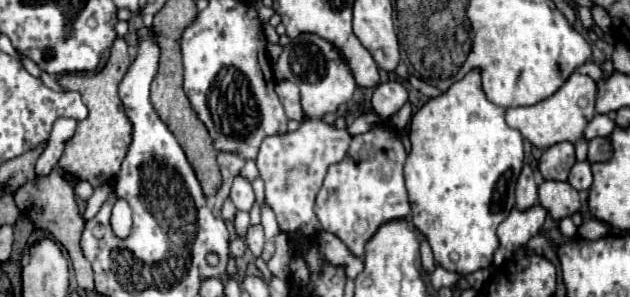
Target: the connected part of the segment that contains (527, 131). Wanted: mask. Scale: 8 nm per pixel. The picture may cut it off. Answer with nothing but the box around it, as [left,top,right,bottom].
[506,73,596,161]

